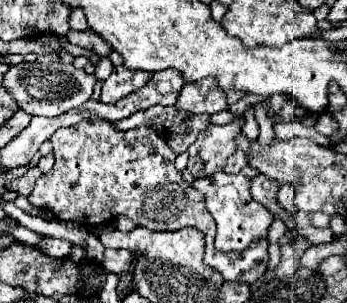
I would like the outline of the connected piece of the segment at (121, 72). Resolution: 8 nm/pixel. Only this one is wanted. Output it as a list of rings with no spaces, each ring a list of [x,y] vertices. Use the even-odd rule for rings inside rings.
[[[114,67],[112,75],[102,83],[102,103],[116,103],[118,99],[124,99],[128,93],[136,91],[150,79],[150,73],[146,71],[130,71],[126,67]]]

